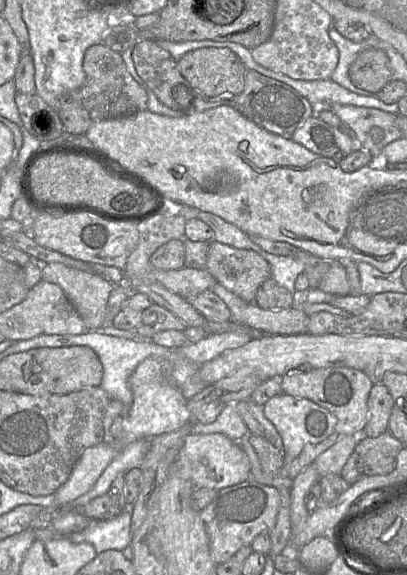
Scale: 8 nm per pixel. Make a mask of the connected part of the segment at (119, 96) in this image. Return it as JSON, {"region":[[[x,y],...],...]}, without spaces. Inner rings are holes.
{"region":[[[103,43],[94,44],[85,51],[83,70],[84,84],[60,99],[58,115],[65,132],[85,134],[95,121],[131,116],[148,110],[148,95],[130,75],[120,53]]]}

